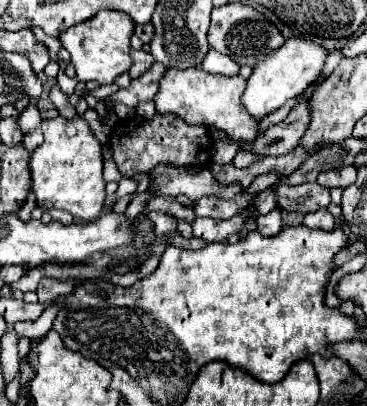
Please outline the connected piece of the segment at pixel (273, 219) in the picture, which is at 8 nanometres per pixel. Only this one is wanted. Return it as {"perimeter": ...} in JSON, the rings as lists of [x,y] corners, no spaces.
{"perimeter":[[[271,210],[265,216],[257,216],[257,232],[263,236],[275,236],[281,230],[281,214],[279,210]]]}

